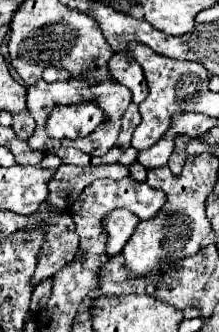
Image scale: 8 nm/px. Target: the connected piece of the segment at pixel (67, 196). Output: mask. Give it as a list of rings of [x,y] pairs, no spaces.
[[[61,164],[55,176],[49,182],[49,196],[47,202],[55,210],[65,210],[65,206],[71,206],[79,192],[91,184],[91,178],[111,178],[120,180],[129,176],[129,167],[114,164],[103,166],[71,166]]]

